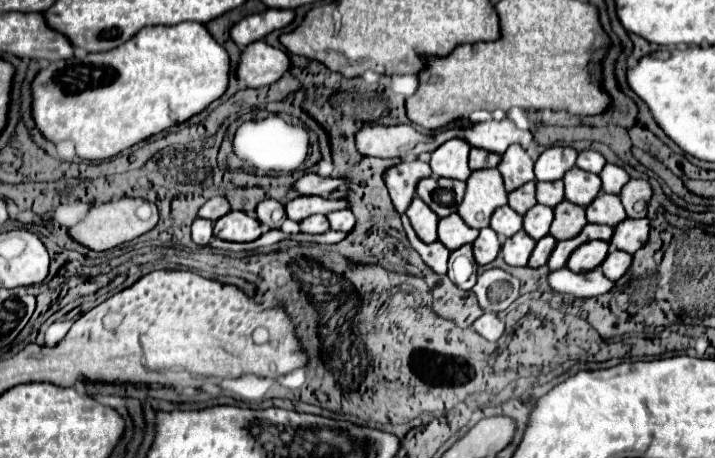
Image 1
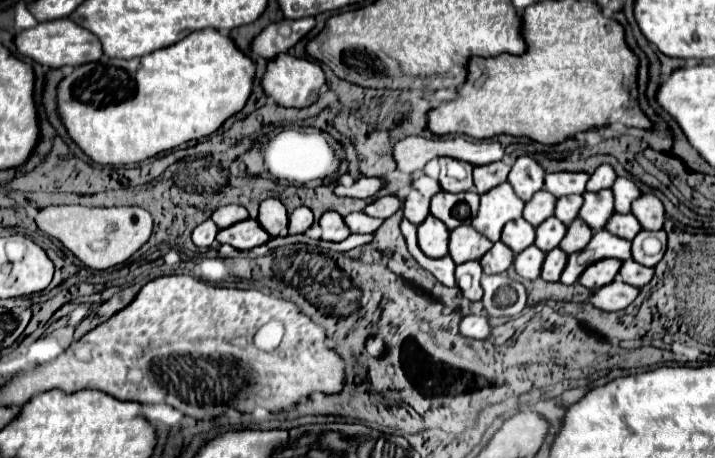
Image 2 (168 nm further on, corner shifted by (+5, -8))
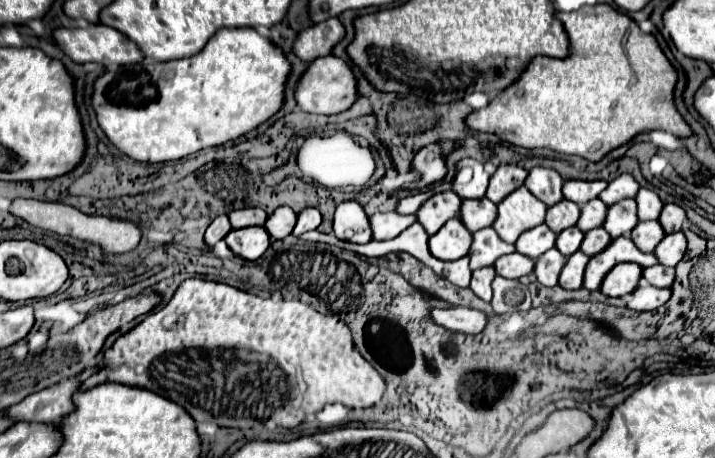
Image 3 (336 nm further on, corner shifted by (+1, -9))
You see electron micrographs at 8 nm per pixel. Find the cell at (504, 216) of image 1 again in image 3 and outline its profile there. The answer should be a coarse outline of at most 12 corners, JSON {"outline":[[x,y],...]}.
{"outline":[[547,225],[517,239],[517,253],[537,259],[555,247],[557,235]]}

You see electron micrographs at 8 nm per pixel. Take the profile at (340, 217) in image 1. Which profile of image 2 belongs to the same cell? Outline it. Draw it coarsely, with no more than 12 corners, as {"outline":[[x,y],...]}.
{"outline":[[363,212],[347,214],[349,232],[373,234],[383,222]]}

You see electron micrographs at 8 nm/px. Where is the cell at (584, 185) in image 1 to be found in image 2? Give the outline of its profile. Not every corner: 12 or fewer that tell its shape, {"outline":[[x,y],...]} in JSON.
{"outline":[[611,190],[583,192],[579,218],[593,230],[615,212]]}

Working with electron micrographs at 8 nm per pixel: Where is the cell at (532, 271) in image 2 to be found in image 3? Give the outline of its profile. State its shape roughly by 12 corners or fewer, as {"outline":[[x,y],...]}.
{"outline":[[557,249],[535,261],[535,277],[555,287],[567,257]]}

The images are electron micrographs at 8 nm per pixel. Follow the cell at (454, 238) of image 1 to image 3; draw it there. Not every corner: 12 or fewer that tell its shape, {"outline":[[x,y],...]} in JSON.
{"outline":[[493,227],[473,233],[471,269],[515,253]]}

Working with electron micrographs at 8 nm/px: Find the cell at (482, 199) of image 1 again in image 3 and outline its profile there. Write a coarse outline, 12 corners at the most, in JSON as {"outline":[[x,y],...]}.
{"outline":[[527,187],[497,207],[493,229],[507,243],[545,223],[547,205]]}

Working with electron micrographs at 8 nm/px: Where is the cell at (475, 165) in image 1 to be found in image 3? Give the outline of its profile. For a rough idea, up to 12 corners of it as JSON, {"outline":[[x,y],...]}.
{"outline":[[501,165],[489,181],[487,199],[501,203],[521,187],[527,171]]}

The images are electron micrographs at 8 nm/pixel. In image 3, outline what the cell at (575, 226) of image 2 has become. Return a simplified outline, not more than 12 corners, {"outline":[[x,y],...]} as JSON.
{"outline":[[603,227],[585,233],[581,251],[597,255],[613,241]]}

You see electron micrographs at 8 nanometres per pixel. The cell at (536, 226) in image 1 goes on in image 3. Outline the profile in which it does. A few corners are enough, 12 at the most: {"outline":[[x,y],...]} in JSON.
{"outline":[[569,227],[557,235],[557,249],[569,257],[585,233]]}

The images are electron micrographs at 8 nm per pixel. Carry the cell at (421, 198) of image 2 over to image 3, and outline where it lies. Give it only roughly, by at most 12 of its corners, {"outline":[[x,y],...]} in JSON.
{"outline":[[437,193],[417,211],[427,235],[461,215],[457,193]]}

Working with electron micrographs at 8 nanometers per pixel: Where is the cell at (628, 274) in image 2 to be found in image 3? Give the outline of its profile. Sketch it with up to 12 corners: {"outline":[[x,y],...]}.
{"outline":[[653,265],[643,277],[655,287],[671,287],[675,267]]}

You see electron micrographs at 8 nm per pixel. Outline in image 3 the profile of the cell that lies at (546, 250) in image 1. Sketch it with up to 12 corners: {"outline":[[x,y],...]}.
{"outline":[[577,251],[565,263],[559,285],[581,289],[589,255]]}

